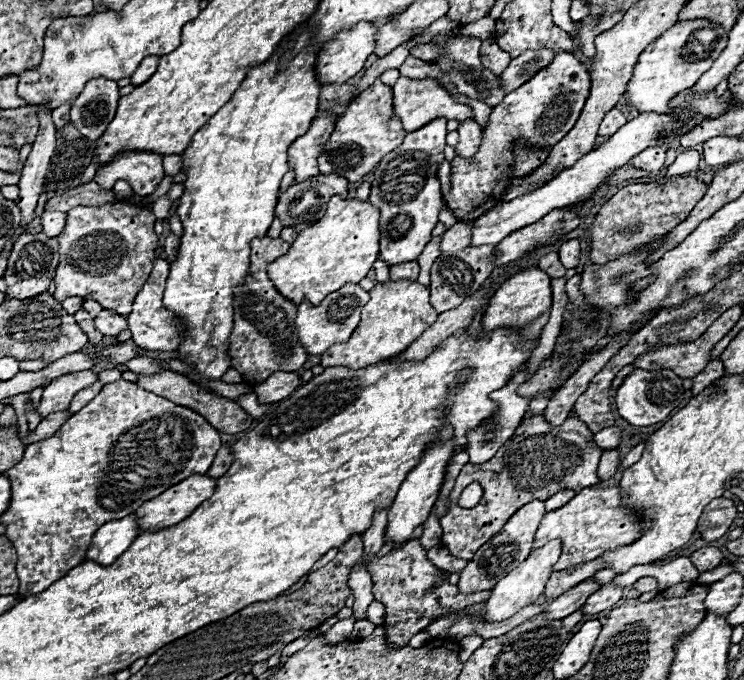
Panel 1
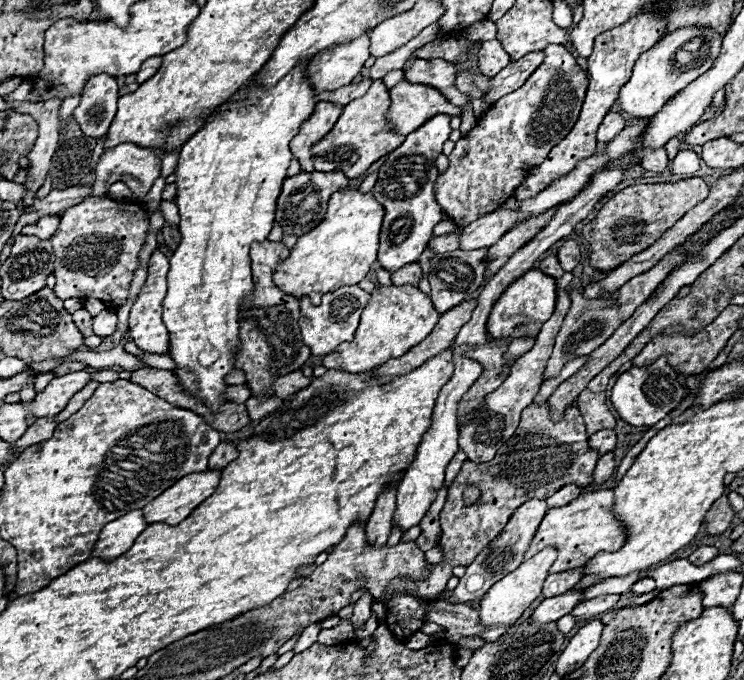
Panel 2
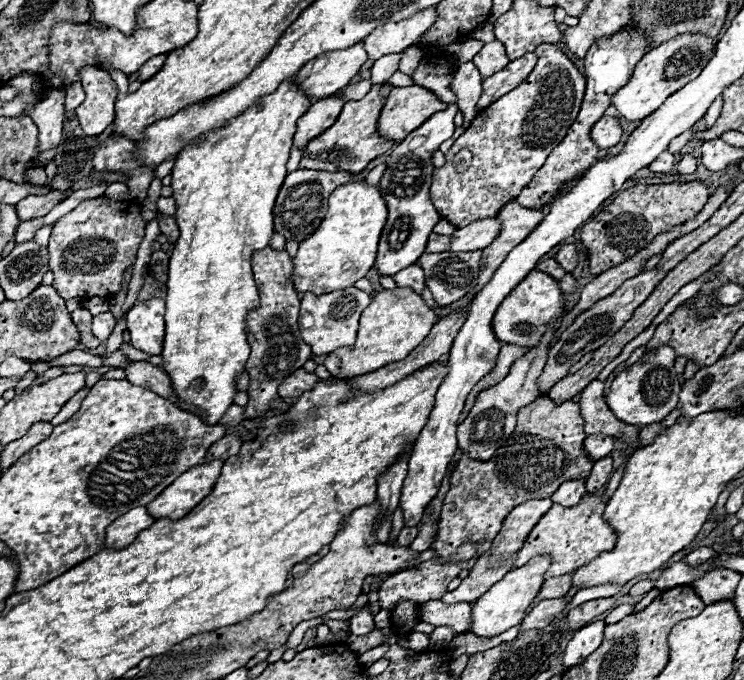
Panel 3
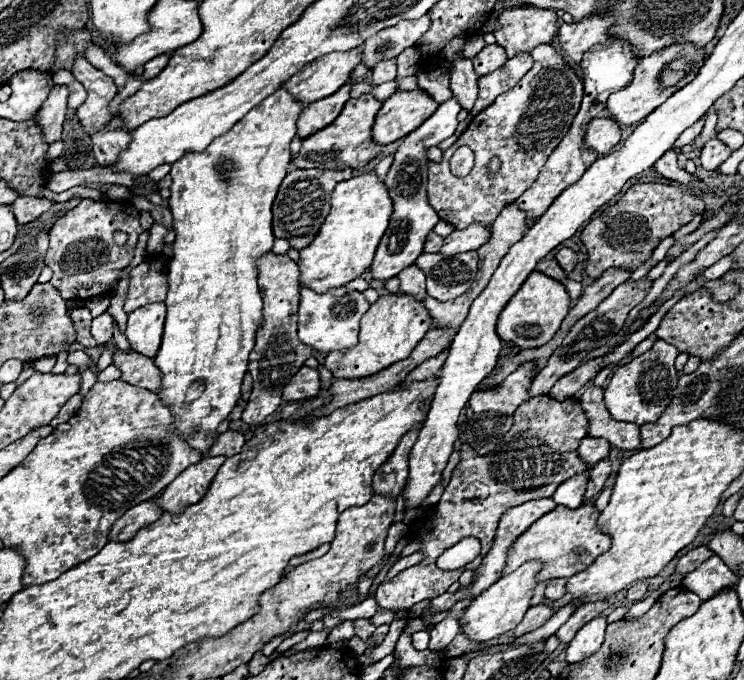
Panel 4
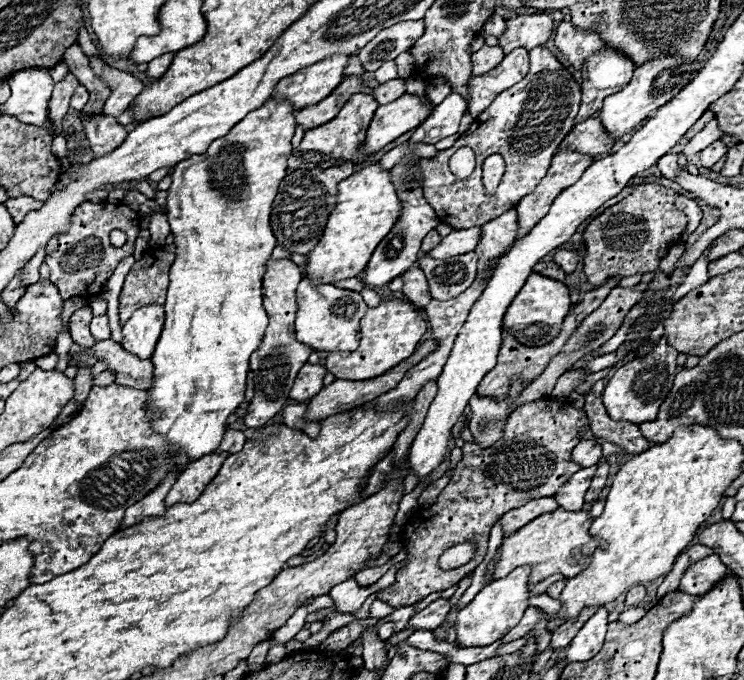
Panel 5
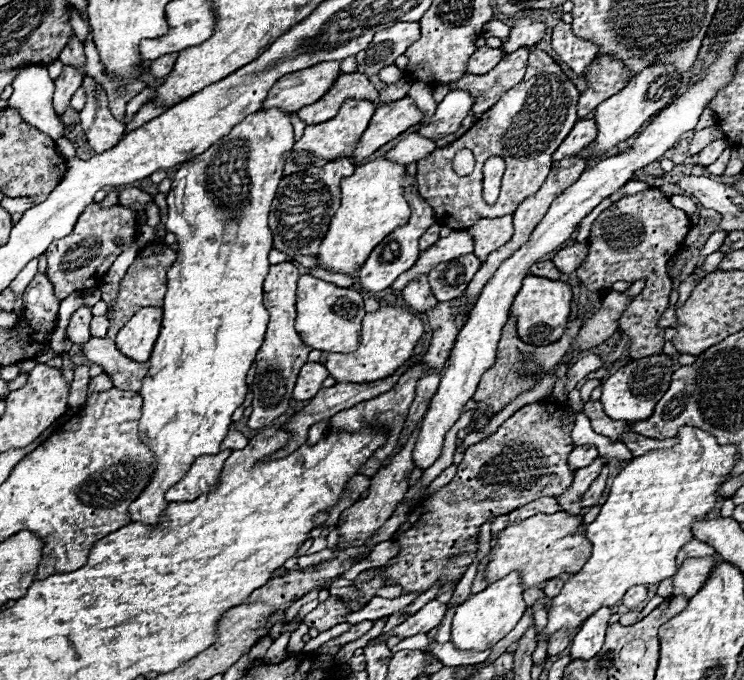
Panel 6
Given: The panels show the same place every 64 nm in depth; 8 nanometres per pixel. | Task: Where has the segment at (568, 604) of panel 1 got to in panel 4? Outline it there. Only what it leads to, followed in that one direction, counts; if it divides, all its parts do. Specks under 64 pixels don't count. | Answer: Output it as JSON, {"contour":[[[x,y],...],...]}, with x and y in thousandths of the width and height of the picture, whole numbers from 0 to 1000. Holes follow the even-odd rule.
{"contour":[[[728,888],[715,891],[715,894],[704,903],[702,915],[688,926],[688,929],[691,929],[691,938],[699,938],[702,932],[726,924],[737,909],[742,909],[742,903],[745,903],[745,897],[739,897],[737,891],[728,891]]]}

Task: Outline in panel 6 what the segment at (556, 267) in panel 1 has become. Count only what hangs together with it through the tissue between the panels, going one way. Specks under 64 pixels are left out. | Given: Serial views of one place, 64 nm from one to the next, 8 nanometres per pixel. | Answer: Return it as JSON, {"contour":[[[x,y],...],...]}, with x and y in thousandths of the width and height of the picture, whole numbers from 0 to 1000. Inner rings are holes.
{"contour":[[[720,385],[720,388],[712,394],[712,403],[715,403],[715,406],[739,409],[739,412],[753,412],[753,406],[755,406],[742,385]]]}

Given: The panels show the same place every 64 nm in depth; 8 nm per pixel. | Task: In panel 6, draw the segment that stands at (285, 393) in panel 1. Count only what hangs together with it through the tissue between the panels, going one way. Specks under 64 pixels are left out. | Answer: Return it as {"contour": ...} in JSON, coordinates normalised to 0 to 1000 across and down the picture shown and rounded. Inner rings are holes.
{"contour":[[[411,532],[403,544],[398,571],[395,571],[395,588],[417,588],[427,579],[433,571],[433,562],[441,556],[441,547],[435,535],[430,532]]]}

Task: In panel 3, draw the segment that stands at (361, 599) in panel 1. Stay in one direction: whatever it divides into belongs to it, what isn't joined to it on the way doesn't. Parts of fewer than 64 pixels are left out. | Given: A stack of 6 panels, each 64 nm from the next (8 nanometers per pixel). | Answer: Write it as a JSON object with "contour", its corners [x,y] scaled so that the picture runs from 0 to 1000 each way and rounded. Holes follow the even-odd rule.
{"contour":[[[481,900],[473,912],[470,912],[470,929],[481,932],[481,935],[492,935],[503,926],[503,912],[497,900]]]}

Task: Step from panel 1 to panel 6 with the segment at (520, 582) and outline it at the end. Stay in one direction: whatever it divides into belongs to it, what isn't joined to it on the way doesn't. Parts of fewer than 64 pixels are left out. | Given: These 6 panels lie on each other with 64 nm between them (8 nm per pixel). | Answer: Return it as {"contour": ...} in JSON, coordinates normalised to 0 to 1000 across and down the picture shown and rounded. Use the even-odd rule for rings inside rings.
{"contour":[[[685,841],[675,853],[667,853],[664,859],[659,859],[648,871],[637,874],[626,885],[621,885],[613,894],[613,903],[608,912],[605,944],[610,947],[610,953],[648,959],[648,956],[661,953],[669,941],[675,941],[696,918],[696,912],[702,909],[702,903],[710,894],[702,882],[702,871],[704,871],[704,865],[699,862],[696,841]]]}

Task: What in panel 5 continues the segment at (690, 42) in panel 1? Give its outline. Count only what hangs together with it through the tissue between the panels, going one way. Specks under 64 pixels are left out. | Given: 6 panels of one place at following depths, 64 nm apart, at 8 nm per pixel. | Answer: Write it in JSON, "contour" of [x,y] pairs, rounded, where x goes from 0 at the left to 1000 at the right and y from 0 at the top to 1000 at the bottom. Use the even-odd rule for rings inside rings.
{"contour":[[[909,82],[874,88],[866,97],[852,103],[852,112],[844,126],[839,126],[833,135],[815,141],[812,156],[806,159],[806,176],[817,197],[823,197],[828,206],[833,206],[839,197],[849,194],[858,182],[863,182],[868,174],[874,174],[887,156],[892,156],[903,141],[909,141],[927,118],[933,103],[927,94],[917,94]]]}

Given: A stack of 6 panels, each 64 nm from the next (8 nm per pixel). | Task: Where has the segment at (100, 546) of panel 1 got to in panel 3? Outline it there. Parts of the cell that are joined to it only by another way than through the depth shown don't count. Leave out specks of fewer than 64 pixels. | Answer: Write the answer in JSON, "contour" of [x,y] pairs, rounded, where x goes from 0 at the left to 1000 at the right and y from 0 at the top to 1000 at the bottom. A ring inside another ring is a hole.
{"contour":[[[196,744],[177,747],[175,753],[153,765],[148,776],[142,776],[140,806],[167,806],[180,794],[180,788],[185,788],[185,782],[196,779],[202,771],[207,771],[207,762],[199,756]]]}

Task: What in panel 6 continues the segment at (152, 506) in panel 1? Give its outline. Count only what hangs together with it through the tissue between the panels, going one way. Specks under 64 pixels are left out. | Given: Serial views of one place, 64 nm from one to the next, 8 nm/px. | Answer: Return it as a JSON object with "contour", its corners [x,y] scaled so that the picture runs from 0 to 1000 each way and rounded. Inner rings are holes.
{"contour":[[[301,662],[301,665],[293,665],[290,671],[272,671],[261,676],[253,694],[247,697],[247,703],[223,724],[223,735],[255,738],[255,735],[263,735],[269,726],[282,724],[293,712],[301,691],[301,679],[309,671],[309,665],[312,662]]]}

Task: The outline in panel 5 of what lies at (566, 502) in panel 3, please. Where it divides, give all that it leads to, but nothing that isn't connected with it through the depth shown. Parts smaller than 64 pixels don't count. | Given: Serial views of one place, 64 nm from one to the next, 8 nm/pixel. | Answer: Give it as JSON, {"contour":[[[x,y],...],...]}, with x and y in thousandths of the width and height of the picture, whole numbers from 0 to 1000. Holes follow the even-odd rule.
{"contour":[[[793,685],[793,688],[782,688],[777,691],[755,718],[753,724],[745,729],[747,738],[763,750],[763,753],[777,753],[785,747],[785,726],[793,718],[793,709],[801,697],[804,685]]]}

